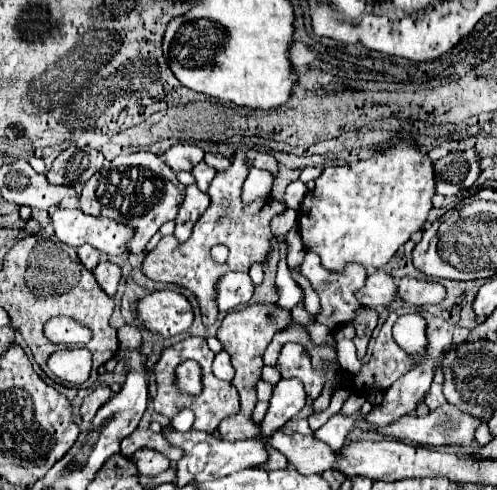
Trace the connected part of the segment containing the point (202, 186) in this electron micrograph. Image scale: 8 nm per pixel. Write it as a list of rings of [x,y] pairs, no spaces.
[[[199,162],[197,166],[193,166],[191,174],[195,176],[195,184],[197,184],[197,188],[199,188],[201,192],[207,192],[209,182],[213,180],[215,172],[217,172],[217,170],[215,170],[215,168],[211,168],[211,166],[207,166],[205,162]]]

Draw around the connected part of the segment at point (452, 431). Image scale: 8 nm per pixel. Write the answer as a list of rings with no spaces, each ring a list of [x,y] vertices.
[[[451,404],[439,406],[437,410],[429,412],[427,416],[417,416],[417,414],[409,414],[397,422],[391,422],[389,426],[381,426],[381,428],[373,428],[365,418],[357,418],[353,428],[359,430],[375,430],[381,436],[391,436],[391,438],[399,438],[399,440],[411,440],[417,444],[431,444],[431,446],[445,446],[445,444],[459,444],[459,446],[473,446],[475,444],[475,428],[481,424],[479,418],[473,418],[461,410],[457,410]]]

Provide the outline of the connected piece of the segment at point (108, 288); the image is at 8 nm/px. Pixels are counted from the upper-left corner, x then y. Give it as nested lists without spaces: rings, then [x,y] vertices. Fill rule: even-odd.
[[[101,260],[97,264],[97,268],[93,270],[93,276],[97,280],[97,284],[101,286],[101,290],[107,294],[107,296],[113,296],[117,292],[117,286],[119,286],[119,278],[121,278],[121,270],[117,264],[113,262],[107,262],[107,260]]]

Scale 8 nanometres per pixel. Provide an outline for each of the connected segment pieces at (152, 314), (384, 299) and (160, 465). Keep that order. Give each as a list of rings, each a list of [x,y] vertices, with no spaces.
[[[159,290],[137,300],[137,320],[151,334],[163,338],[185,332],[193,324],[193,310],[187,298],[175,290]]]
[[[375,270],[367,274],[365,286],[361,290],[357,290],[357,300],[363,306],[387,306],[397,298],[397,286],[393,282],[393,278],[383,272],[383,270]]]
[[[149,448],[135,452],[133,460],[137,460],[137,468],[141,474],[161,474],[171,466],[171,462],[165,454],[157,452],[157,450],[149,450]]]

